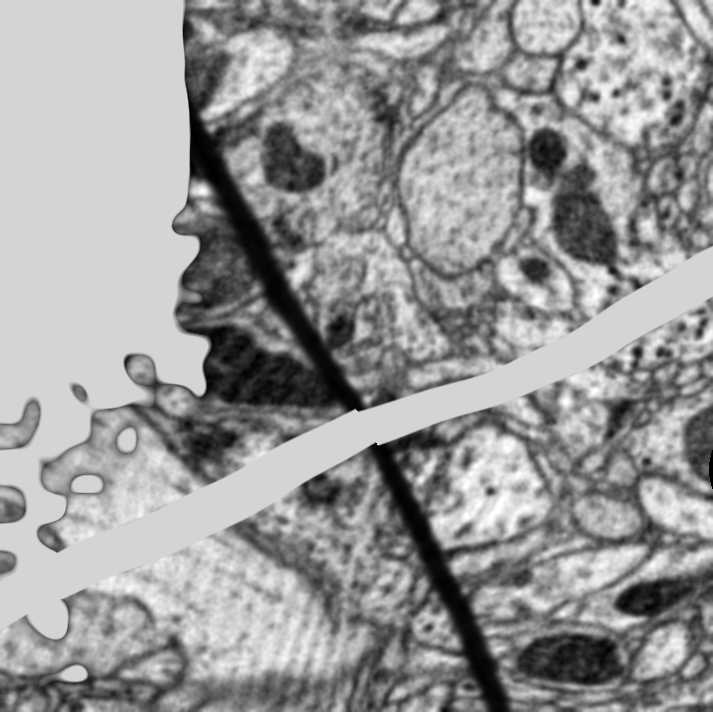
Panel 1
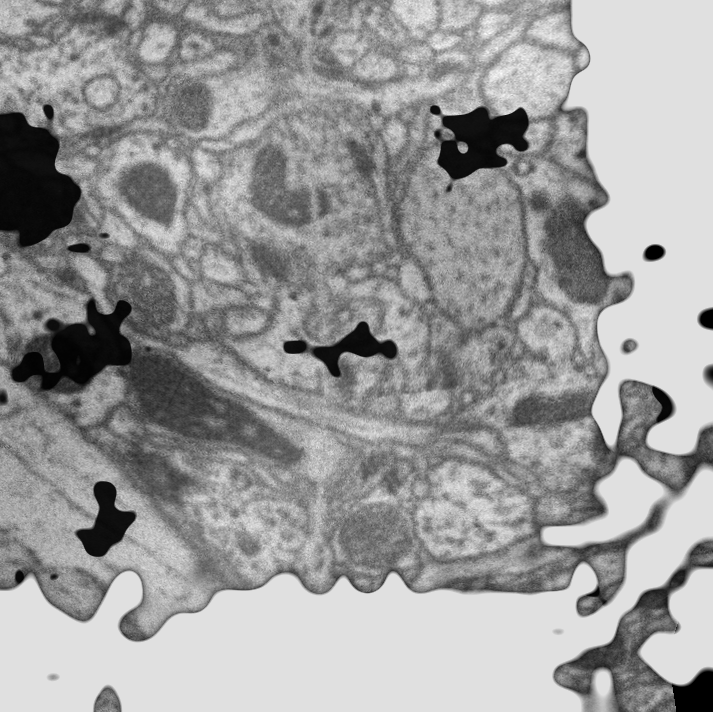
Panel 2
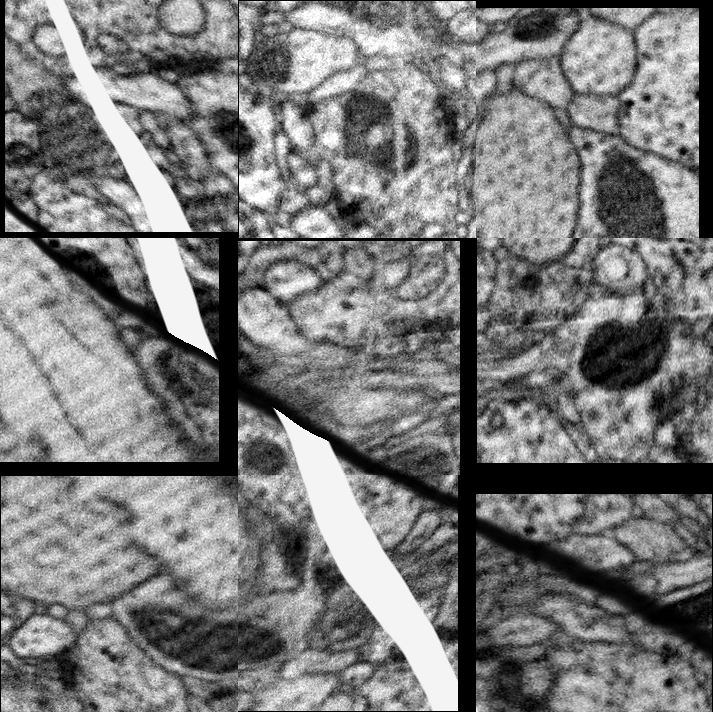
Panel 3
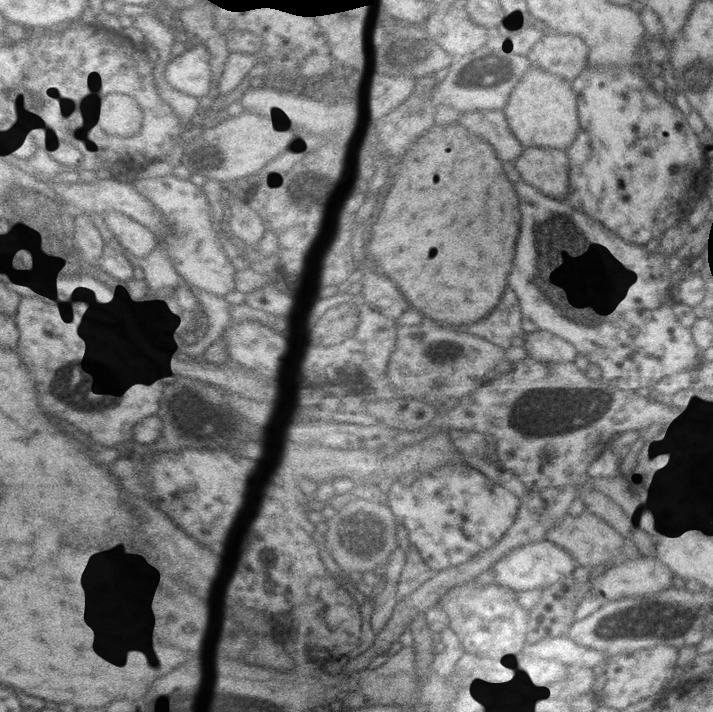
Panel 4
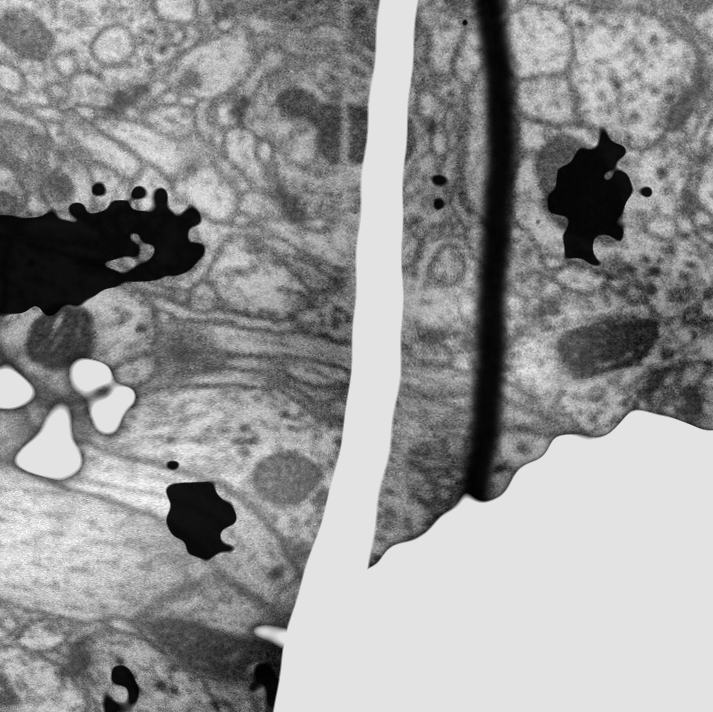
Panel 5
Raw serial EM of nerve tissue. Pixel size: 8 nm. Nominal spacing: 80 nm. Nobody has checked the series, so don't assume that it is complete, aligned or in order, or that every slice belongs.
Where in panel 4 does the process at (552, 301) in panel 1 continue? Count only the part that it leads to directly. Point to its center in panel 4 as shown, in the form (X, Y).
(544, 347)

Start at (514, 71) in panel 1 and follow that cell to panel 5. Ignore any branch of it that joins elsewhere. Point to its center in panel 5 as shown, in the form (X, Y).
(550, 99)

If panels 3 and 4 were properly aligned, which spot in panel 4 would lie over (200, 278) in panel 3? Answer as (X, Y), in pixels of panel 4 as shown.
(180, 373)

